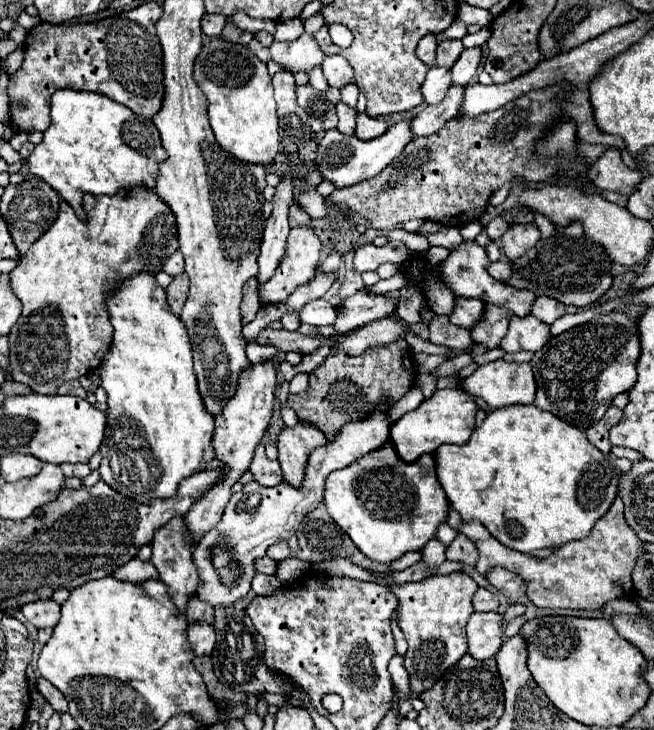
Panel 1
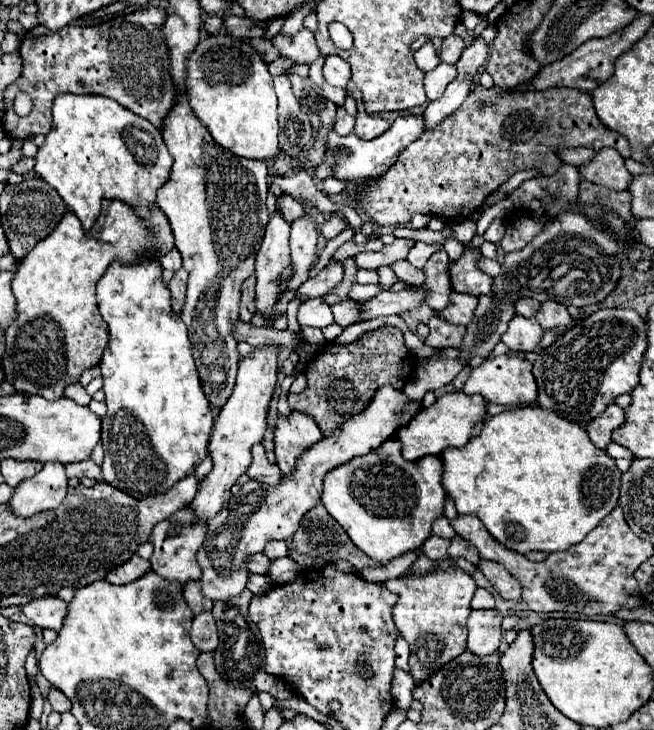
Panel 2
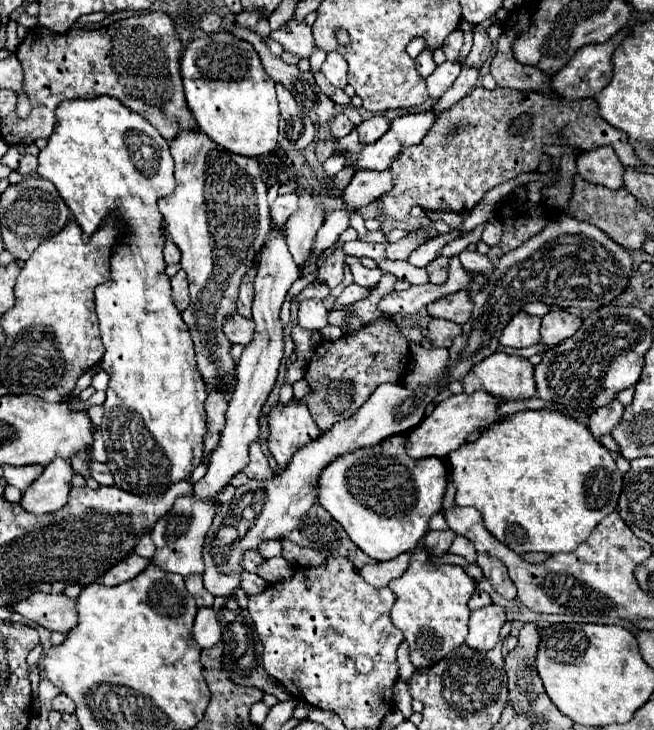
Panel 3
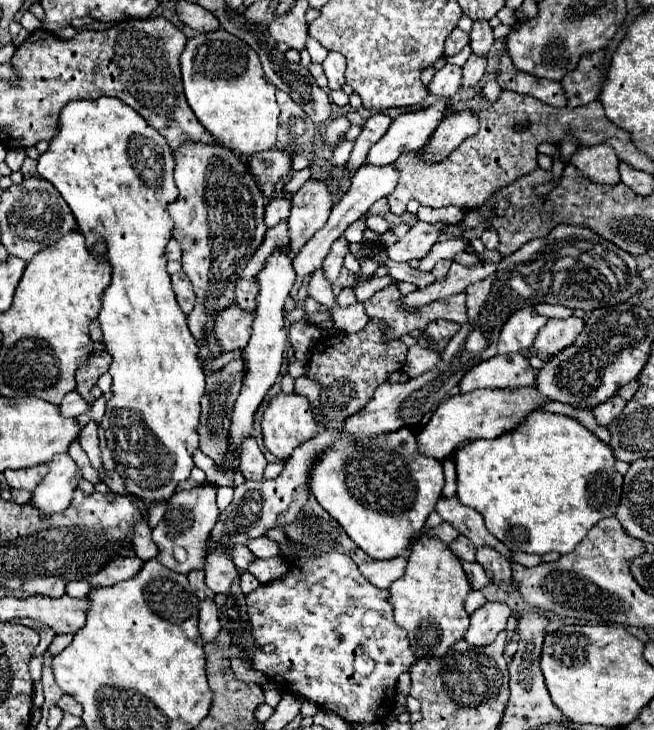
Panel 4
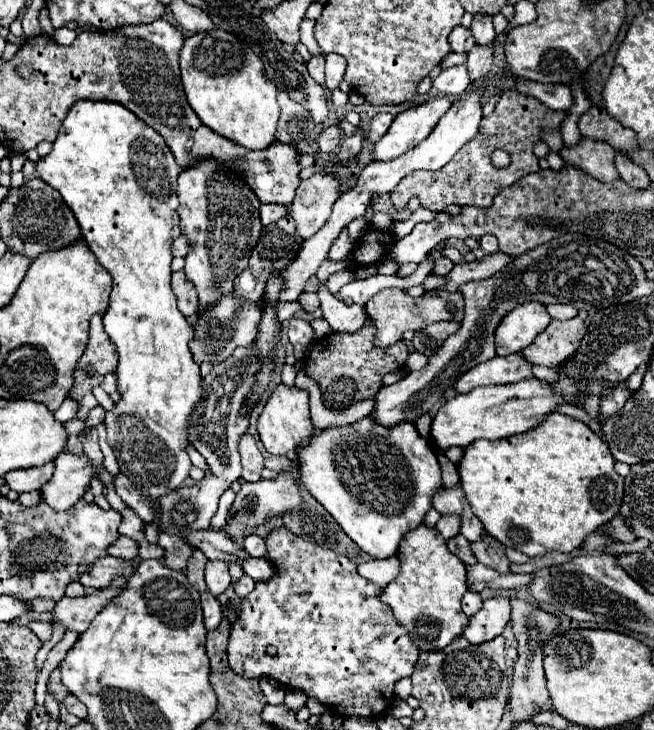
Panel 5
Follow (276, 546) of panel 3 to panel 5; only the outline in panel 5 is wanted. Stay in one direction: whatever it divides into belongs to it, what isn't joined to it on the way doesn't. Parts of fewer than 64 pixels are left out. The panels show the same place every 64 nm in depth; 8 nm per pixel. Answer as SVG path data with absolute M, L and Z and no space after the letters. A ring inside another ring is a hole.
M246 536L244 550L246 550L250 556L254 556L254 558L262 558L262 556L264 556L264 550L266 550L264 538L260 538L260 536Z

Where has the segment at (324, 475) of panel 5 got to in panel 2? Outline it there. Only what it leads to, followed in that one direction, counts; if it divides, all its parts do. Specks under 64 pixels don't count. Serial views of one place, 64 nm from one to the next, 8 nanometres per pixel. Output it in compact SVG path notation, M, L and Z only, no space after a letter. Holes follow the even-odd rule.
M386 440L376 450L364 456L356 456L344 466L330 470L324 476L324 490L322 490L322 504L330 512L330 516L346 530L346 534L354 540L354 544L366 552L370 558L386 564L388 560L418 550L424 540L430 536L432 522L442 516L446 490L442 486L442 460L438 456L424 456L416 462L404 460L400 440Z

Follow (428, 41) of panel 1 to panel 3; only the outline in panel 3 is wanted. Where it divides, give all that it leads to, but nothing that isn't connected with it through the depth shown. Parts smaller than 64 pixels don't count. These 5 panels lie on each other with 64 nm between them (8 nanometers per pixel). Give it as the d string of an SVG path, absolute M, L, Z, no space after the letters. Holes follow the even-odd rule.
M422 52L418 58L416 58L416 68L418 68L418 74L422 78L428 78L434 70L436 70L436 64L432 60L432 54L430 52Z

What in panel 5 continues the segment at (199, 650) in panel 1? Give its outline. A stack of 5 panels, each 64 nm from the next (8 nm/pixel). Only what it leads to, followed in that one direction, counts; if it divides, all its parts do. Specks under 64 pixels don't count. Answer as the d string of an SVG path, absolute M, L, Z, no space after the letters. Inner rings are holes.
M204 592L202 594L202 610L204 610L206 630L216 630L216 626L222 620L222 608L220 608L220 602L216 600L216 596L212 596L210 592Z

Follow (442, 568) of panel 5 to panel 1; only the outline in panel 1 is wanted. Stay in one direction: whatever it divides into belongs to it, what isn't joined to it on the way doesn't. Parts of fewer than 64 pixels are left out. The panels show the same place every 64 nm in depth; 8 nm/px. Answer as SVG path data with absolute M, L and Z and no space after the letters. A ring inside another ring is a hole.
M454 572L454 574L434 574L428 576L420 582L410 582L410 584L390 584L390 582L382 582L384 586L388 586L400 600L396 612L398 612L398 626L404 634L404 638L408 640L408 652L406 652L406 660L404 660L404 668L410 674L410 686L412 686L412 694L406 702L410 702L412 698L416 698L422 690L432 688L434 682L450 668L454 666L464 654L466 654L466 622L470 618L470 614L474 612L472 608L472 596L478 590L478 584L466 574L466 572Z

